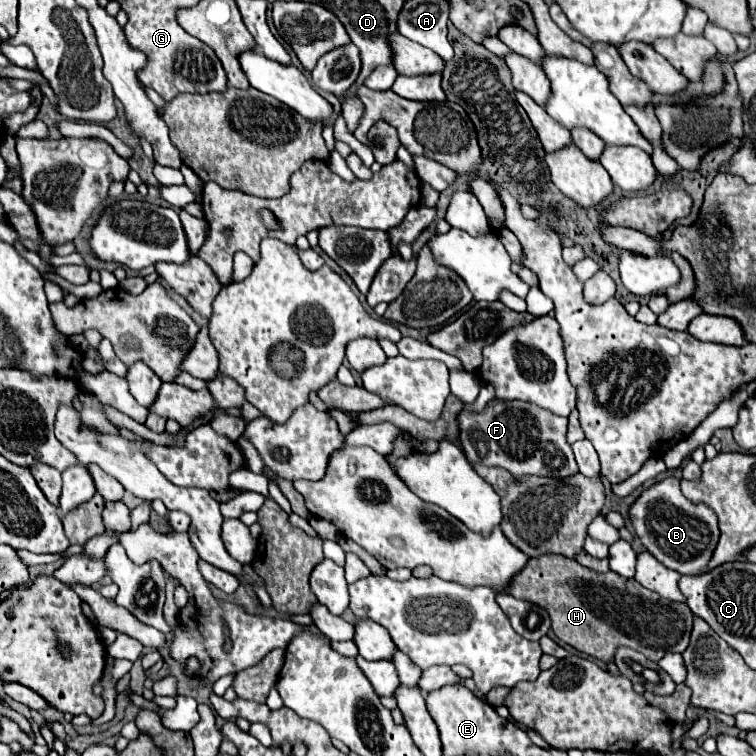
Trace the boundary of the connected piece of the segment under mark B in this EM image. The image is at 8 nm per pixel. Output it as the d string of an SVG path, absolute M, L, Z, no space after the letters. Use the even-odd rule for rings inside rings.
M669 476L651 488L647 488L637 502L629 510L631 522L635 526L637 536L641 538L643 546L667 568L677 570L681 574L693 576L699 574L701 568L713 556L713 550L719 540L717 516L715 512L703 502L691 502L681 494L679 478Z

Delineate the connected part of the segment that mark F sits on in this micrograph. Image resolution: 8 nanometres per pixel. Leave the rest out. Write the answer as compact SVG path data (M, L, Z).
M491 400L481 412L463 410L459 416L459 438L469 462L481 462L487 466L499 466L513 476L555 476L567 478L577 470L571 446L565 440L567 418L539 408L531 402L507 402Z

